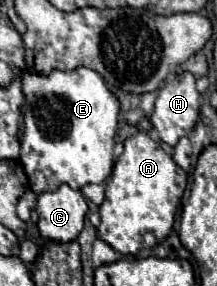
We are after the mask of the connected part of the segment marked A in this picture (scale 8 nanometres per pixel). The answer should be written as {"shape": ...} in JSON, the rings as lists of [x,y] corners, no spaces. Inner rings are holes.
{"shape":[[[137,132],[125,140],[125,150],[113,166],[113,176],[99,208],[99,238],[103,238],[103,242],[123,256],[137,256],[153,250],[171,232],[185,186],[187,174],[173,162],[169,154],[165,154],[161,144],[153,142],[147,132]]]}

